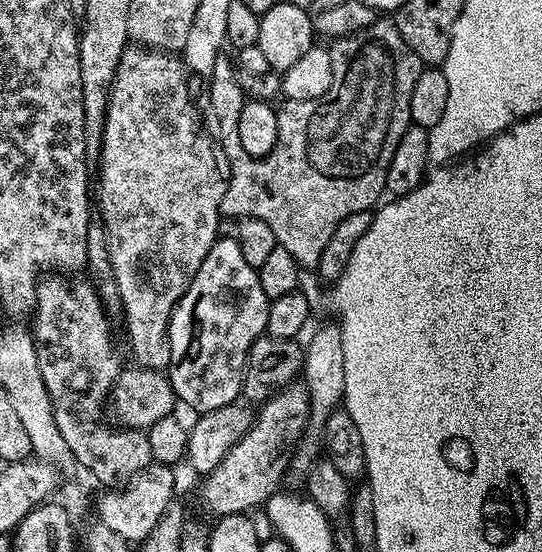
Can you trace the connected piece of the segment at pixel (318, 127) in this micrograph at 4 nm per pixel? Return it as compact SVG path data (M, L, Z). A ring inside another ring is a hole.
M379 17L374 23L367 25L367 29L342 39L332 40L329 52L331 53L331 65L333 66L331 89L327 89L327 93L323 93L323 97L318 99L303 101L302 103L285 101L282 102L283 105L280 104L277 113L277 124L279 125L277 144L275 149L271 149L271 153L264 155L262 159L251 157L251 153L247 153L247 149L243 149L243 144L239 142L239 113L243 109L245 102L247 102L247 98L240 89L237 80L239 71L234 60L230 56L228 59L228 54L222 53L215 61L215 69L207 76L209 107L213 110L214 117L217 118L217 139L221 142L221 151L225 154L226 161L229 162L227 182L223 193L223 201L221 202L221 214L228 218L230 215L230 220L233 221L239 219L263 221L263 225L268 225L271 233L275 233L277 246L287 249L287 253L291 253L291 257L295 257L297 266L302 269L316 268L319 257L323 257L323 249L327 245L327 240L331 238L331 233L335 233L335 229L339 226L339 221L343 221L343 217L351 217L351 213L368 211L378 206L379 200L382 198L380 195L383 195L385 191L387 165L391 165L391 157L395 154L395 145L399 145L399 137L403 137L403 133L407 133L407 129L411 125L411 89L415 89L415 81L419 81L419 73L423 69L421 58L417 56L415 49L411 49L411 45L407 45L407 41L403 41L396 22L389 17Z

